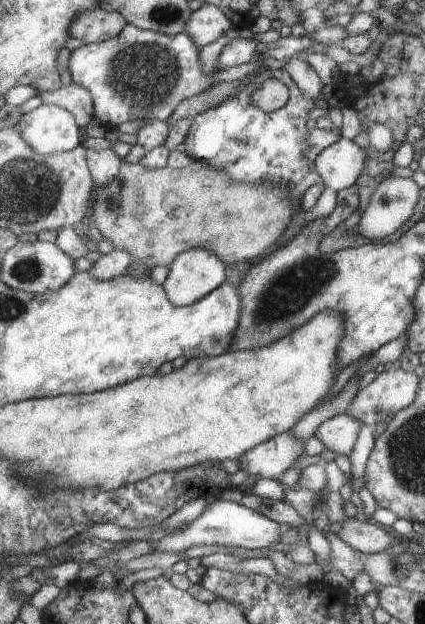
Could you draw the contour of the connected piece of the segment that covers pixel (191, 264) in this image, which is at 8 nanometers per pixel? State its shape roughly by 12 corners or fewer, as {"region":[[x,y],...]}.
{"region":[[192,249],[170,266],[170,300],[189,307],[218,290],[228,264]]}

